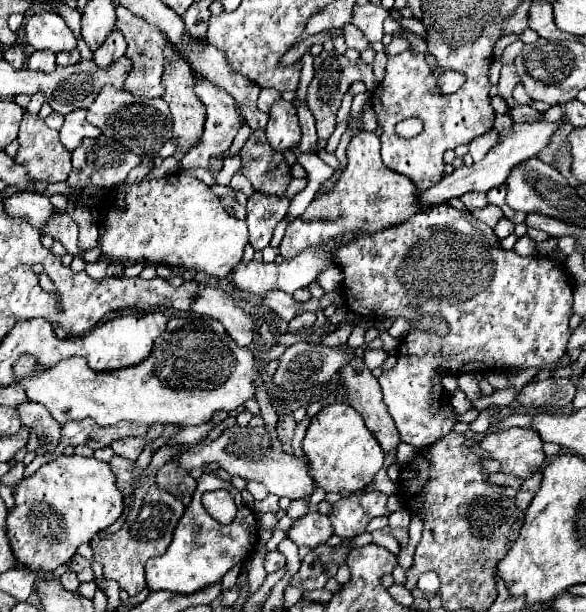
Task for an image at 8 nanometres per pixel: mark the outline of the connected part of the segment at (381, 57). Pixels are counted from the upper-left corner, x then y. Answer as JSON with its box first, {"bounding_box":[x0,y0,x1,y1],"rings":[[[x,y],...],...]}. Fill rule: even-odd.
{"bounding_box":[373,52,387,82],"rings":[[[377,52],[375,62],[373,62],[373,72],[375,72],[375,82],[383,80],[385,74],[385,66],[387,66],[387,54],[385,52]]]}

